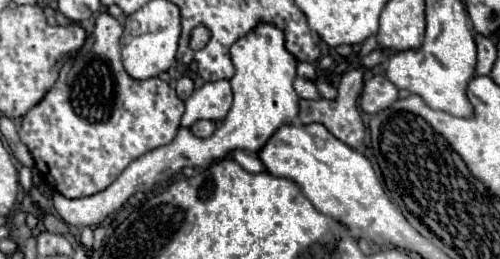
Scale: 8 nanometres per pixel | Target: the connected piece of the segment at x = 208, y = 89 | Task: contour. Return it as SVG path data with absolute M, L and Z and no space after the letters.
M226 79L204 83L194 89L186 99L186 111L182 115L182 127L190 127L198 119L220 121L226 117L232 105L232 89Z

